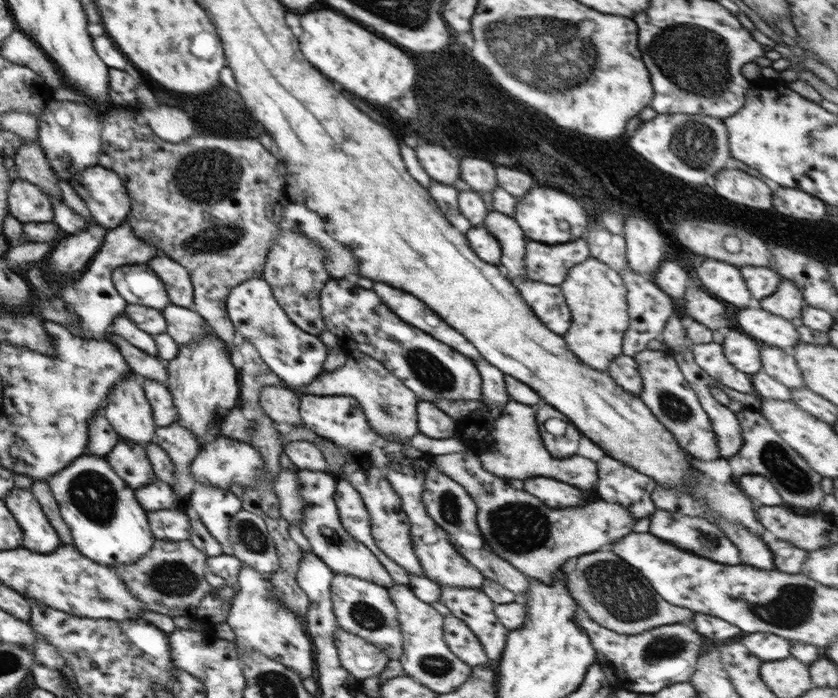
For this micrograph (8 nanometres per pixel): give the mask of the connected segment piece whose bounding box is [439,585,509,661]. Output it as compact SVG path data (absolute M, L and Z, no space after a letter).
M441 586L440 603L456 618L463 620L470 630L478 637L484 652L490 660L499 660L504 650L509 630L497 619L494 608L495 603L481 588L456 588Z

